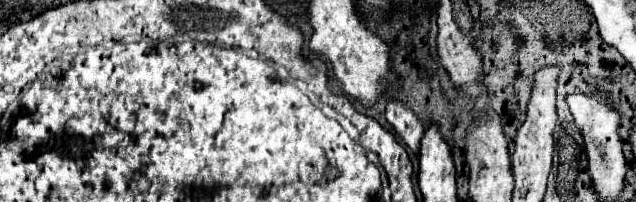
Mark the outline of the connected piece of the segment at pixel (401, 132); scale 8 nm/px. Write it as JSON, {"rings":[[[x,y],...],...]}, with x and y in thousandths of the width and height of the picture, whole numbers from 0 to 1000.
{"rings":[[[610,500],[607,520],[607,589],[619,629],[623,668],[651,748],[657,757],[657,708],[667,658],[667,619],[651,569],[645,530],[638,530],[632,500]]]}

